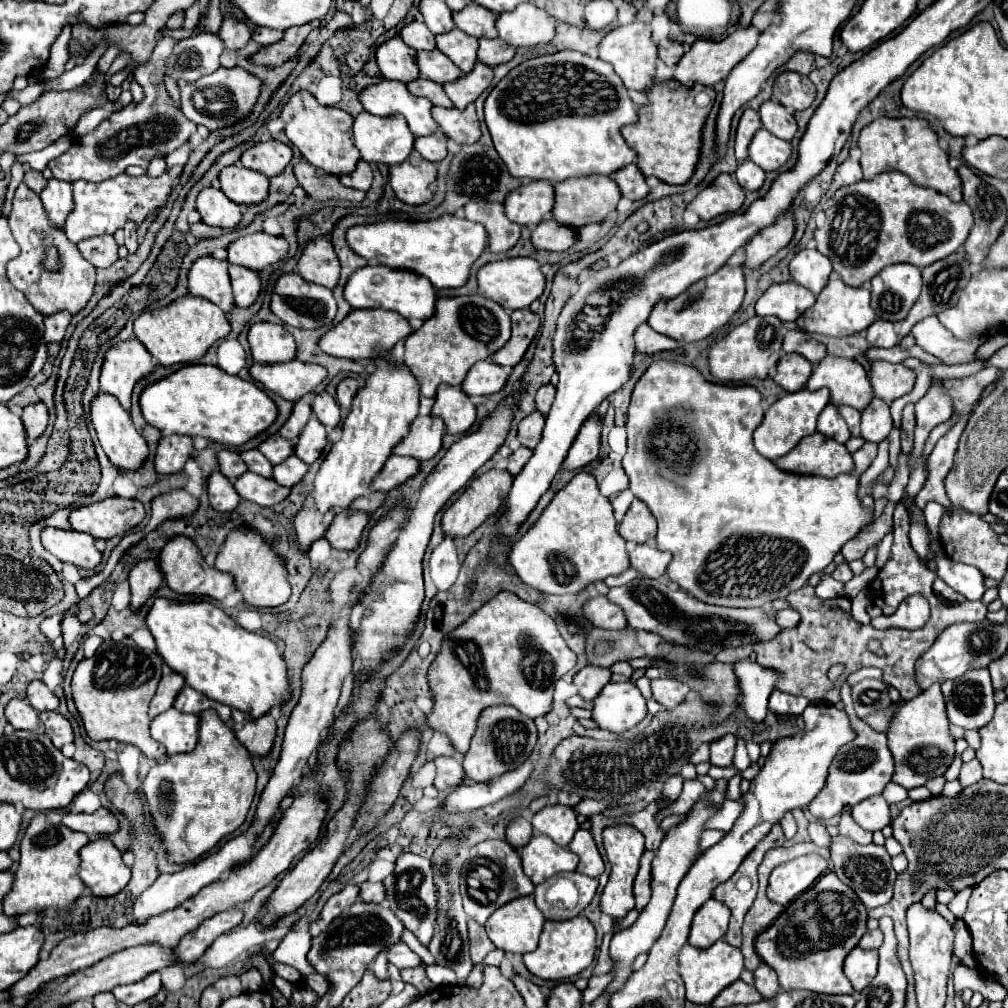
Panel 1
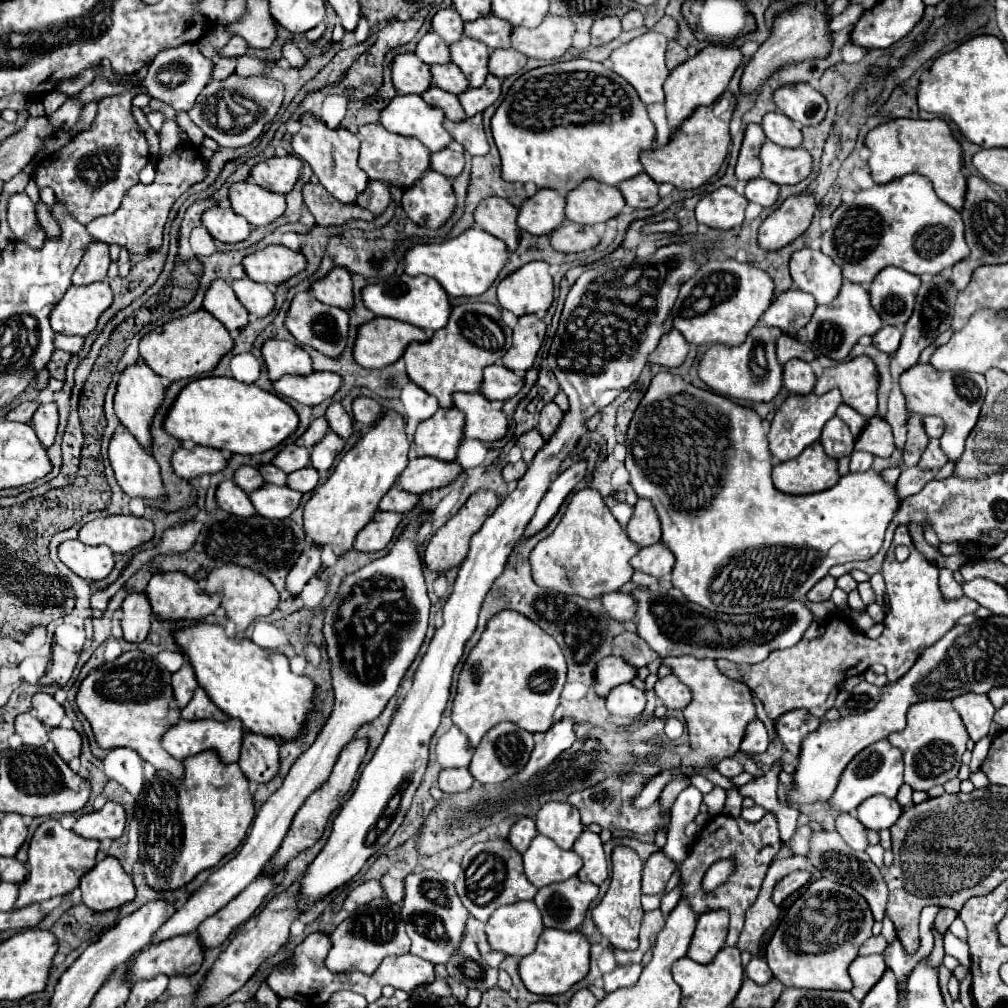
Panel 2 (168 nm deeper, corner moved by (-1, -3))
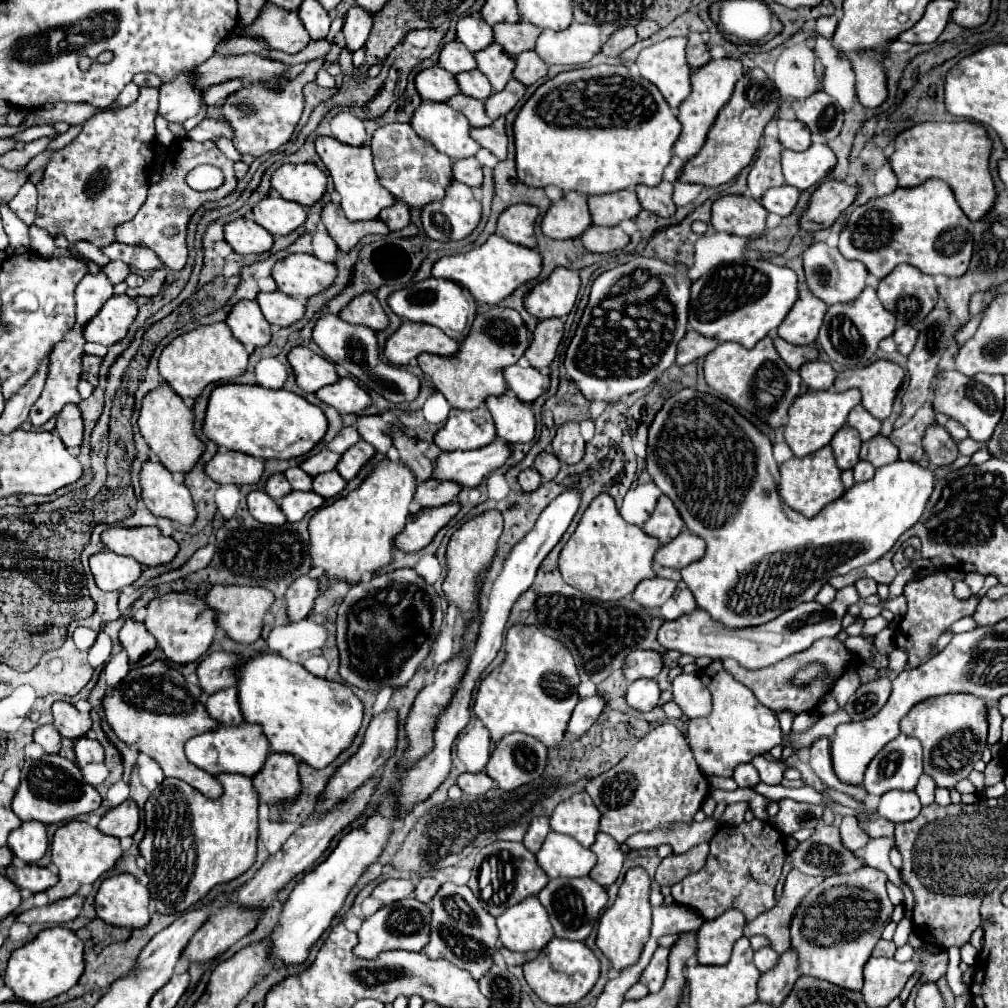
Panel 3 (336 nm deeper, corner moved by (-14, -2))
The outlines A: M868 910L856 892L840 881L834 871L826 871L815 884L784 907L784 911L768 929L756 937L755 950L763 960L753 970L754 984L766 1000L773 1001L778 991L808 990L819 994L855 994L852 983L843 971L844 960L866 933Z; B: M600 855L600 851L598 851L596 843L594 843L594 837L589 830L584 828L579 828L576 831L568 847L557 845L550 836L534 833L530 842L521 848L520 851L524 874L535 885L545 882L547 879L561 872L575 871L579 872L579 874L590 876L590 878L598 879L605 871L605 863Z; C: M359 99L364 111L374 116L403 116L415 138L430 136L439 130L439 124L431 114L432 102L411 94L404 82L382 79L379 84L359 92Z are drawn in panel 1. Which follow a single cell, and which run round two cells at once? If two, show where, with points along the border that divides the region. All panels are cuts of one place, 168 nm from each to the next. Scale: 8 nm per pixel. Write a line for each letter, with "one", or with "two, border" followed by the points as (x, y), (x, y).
A: two, border (763, 961), (774, 970), (780, 989)
B: two, border (566, 847), (578, 857), (575, 871)
C: one

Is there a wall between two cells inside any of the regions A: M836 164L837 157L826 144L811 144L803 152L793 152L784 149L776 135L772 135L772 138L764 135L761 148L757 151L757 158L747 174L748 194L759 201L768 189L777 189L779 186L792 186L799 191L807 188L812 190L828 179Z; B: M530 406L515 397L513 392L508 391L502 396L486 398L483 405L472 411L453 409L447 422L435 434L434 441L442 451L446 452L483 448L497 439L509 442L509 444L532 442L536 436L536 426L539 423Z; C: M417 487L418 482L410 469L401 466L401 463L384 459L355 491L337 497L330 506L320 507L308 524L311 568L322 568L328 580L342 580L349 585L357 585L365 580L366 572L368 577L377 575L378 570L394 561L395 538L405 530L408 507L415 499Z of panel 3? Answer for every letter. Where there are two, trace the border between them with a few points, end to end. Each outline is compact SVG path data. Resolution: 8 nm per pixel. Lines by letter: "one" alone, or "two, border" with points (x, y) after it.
A: two, border (784, 149), (780, 154), (780, 166), (785, 184)
B: two, border (485, 404), (494, 422), (497, 438)
C: one

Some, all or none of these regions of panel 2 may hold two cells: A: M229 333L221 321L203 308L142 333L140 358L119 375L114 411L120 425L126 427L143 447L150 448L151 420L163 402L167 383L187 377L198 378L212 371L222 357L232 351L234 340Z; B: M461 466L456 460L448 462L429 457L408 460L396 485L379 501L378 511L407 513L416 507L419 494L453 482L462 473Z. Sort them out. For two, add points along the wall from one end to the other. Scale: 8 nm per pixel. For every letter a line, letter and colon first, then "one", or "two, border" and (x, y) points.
A: two, border (139, 359), (143, 360), (167, 382)
B: two, border (396, 485), (404, 490), (418, 494)

